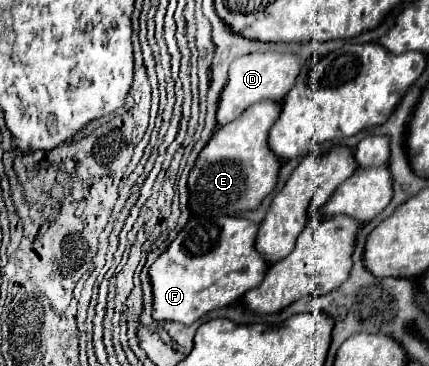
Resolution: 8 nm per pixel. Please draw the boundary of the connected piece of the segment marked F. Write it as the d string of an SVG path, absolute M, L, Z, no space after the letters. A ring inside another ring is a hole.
M191 216L185 230L173 240L173 244L155 260L151 266L151 284L153 284L153 316L155 320L171 320L179 324L193 324L203 314L229 306L251 288L257 288L269 268L269 262L263 254L255 250L259 226L247 218L235 216Z

